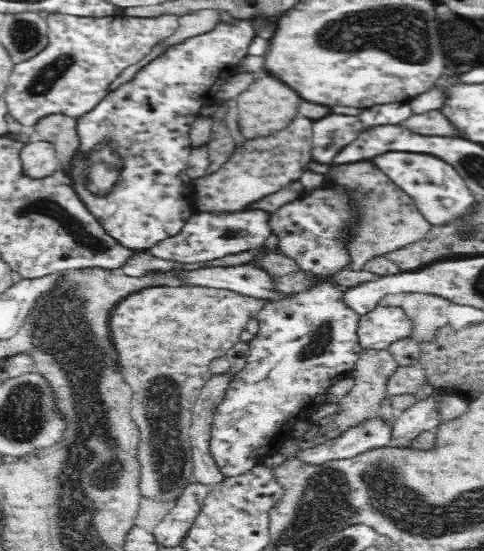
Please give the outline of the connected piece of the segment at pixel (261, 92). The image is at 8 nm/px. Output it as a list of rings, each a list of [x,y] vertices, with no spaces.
[[[264,74],[264,78],[260,78],[260,76],[256,78],[258,80],[247,85],[248,88],[244,92],[240,92],[235,99],[238,111],[237,123],[245,138],[266,136],[284,128],[294,116],[298,116],[298,106],[302,102],[302,98],[292,88],[288,88],[280,80],[272,78],[270,74]]]

